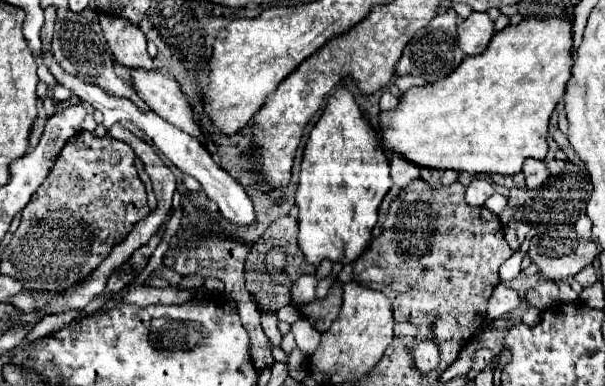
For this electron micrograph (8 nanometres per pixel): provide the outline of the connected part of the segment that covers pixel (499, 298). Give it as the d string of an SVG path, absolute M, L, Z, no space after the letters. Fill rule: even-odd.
M497 285L493 289L493 295L489 299L489 305L487 305L487 317L489 319L499 319L501 315L517 309L521 303L521 297L517 295L517 291L505 287L505 285Z

